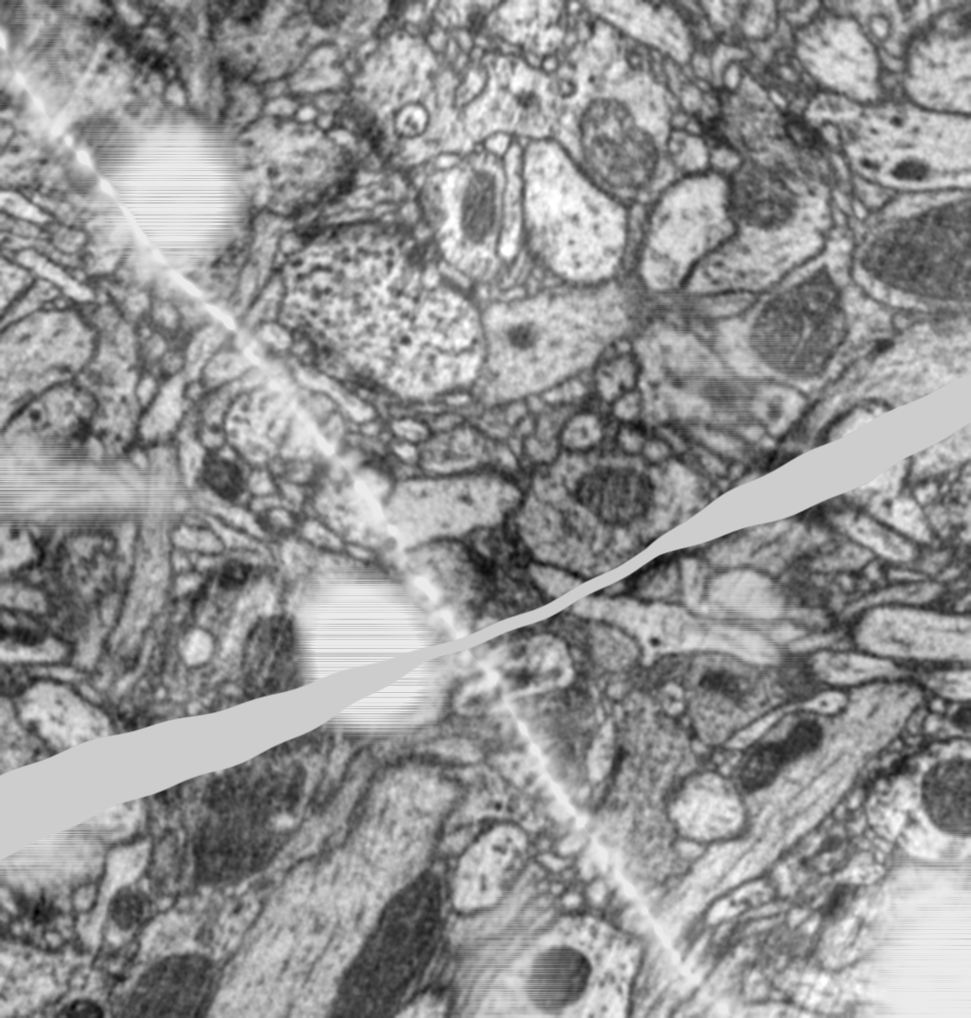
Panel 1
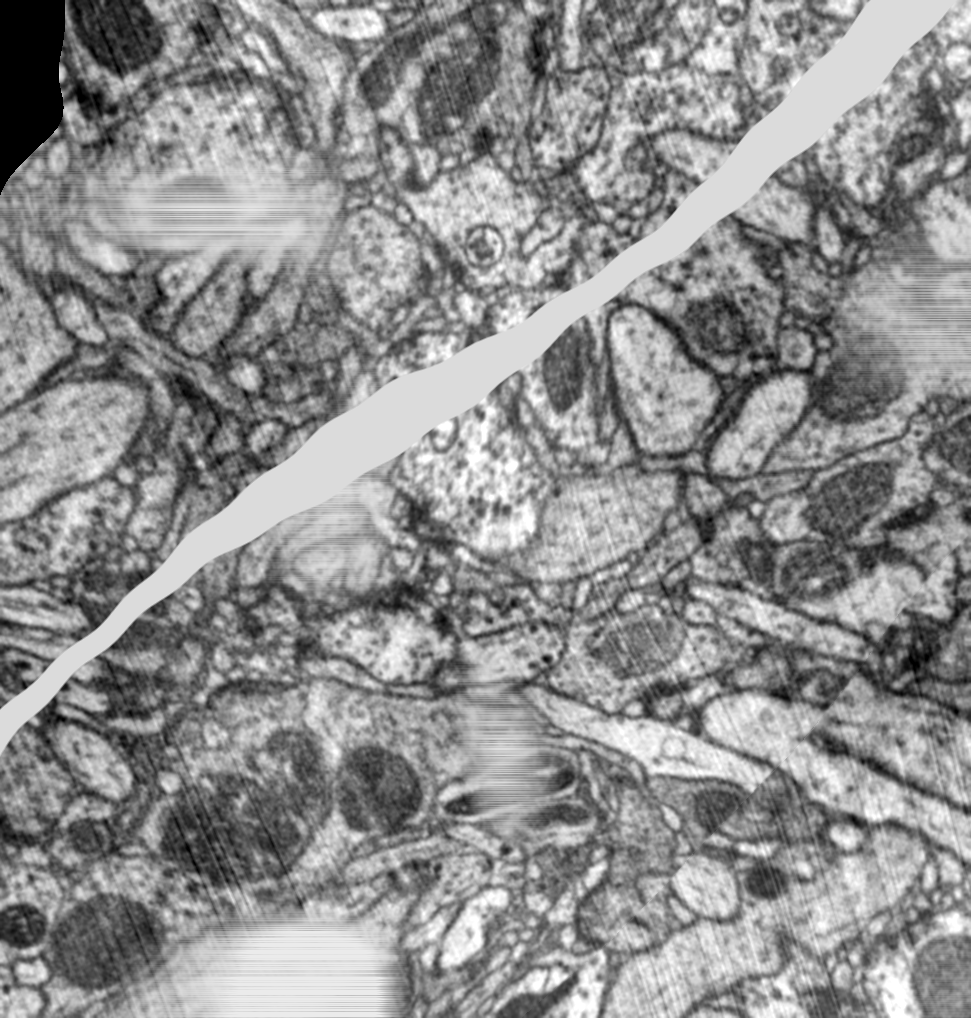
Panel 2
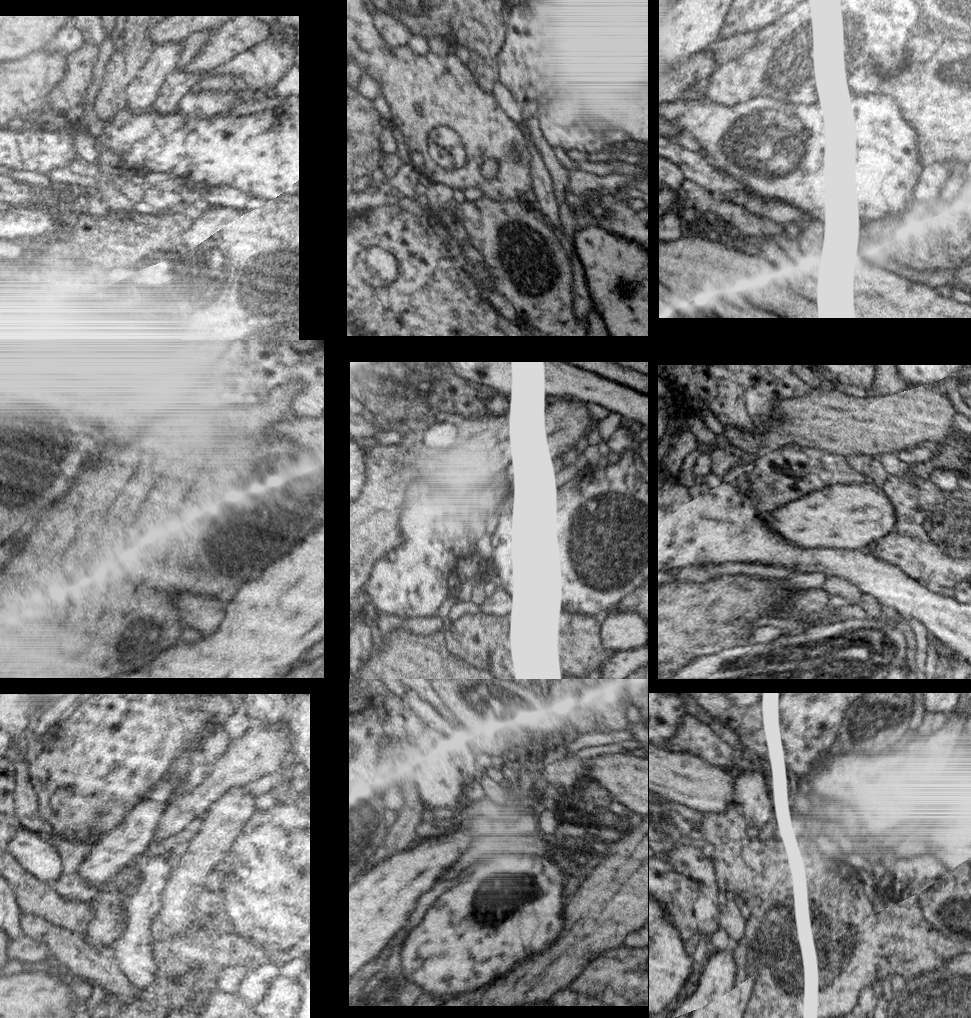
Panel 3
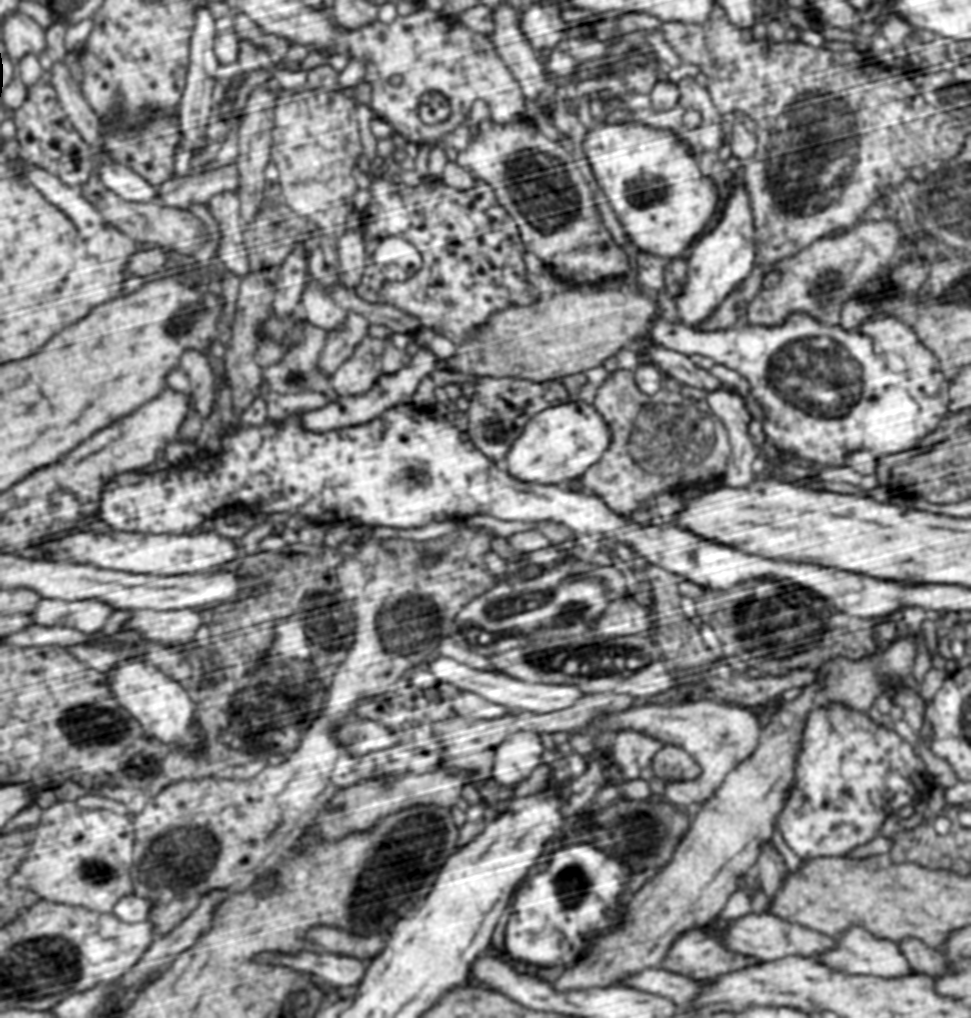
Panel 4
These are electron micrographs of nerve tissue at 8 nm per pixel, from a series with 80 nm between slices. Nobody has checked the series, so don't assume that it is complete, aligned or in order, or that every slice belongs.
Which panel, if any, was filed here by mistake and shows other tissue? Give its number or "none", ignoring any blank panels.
none

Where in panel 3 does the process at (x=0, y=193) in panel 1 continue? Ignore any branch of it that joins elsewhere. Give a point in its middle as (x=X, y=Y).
(x=37, y=857)

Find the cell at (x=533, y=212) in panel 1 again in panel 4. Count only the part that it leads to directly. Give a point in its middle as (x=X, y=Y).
(x=652, y=184)

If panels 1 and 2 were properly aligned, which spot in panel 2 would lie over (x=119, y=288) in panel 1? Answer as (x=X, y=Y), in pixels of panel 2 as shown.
(x=165, y=367)

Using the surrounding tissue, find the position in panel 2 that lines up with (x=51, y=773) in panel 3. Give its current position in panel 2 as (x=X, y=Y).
(x=121, y=172)

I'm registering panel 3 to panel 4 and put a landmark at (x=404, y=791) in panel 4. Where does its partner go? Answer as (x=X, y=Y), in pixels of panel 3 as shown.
(x=266, y=430)

